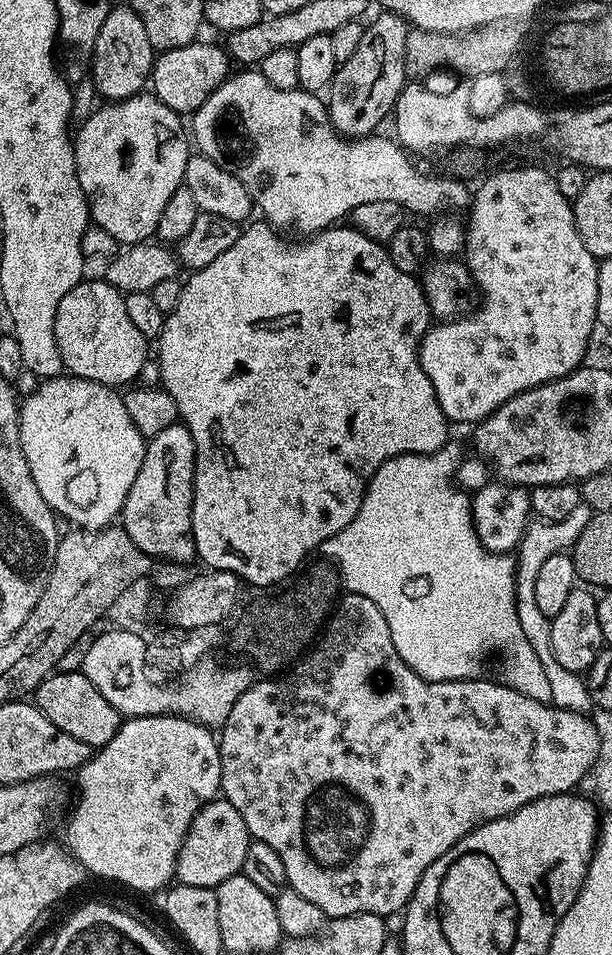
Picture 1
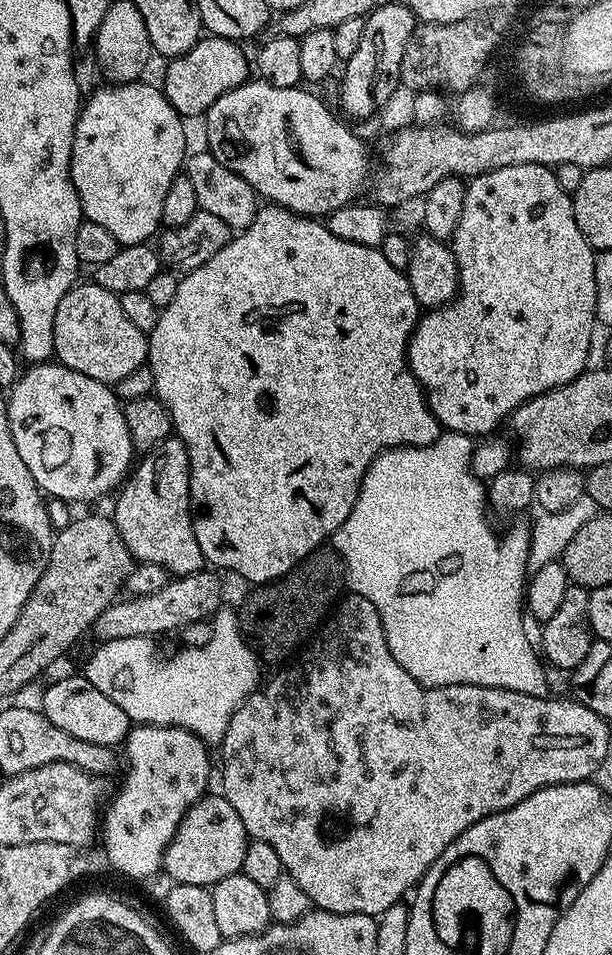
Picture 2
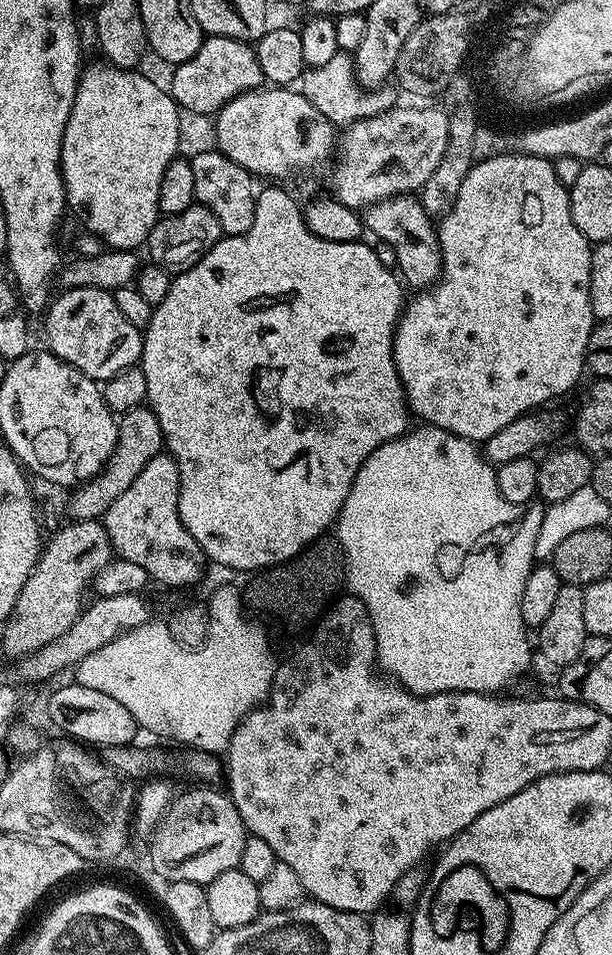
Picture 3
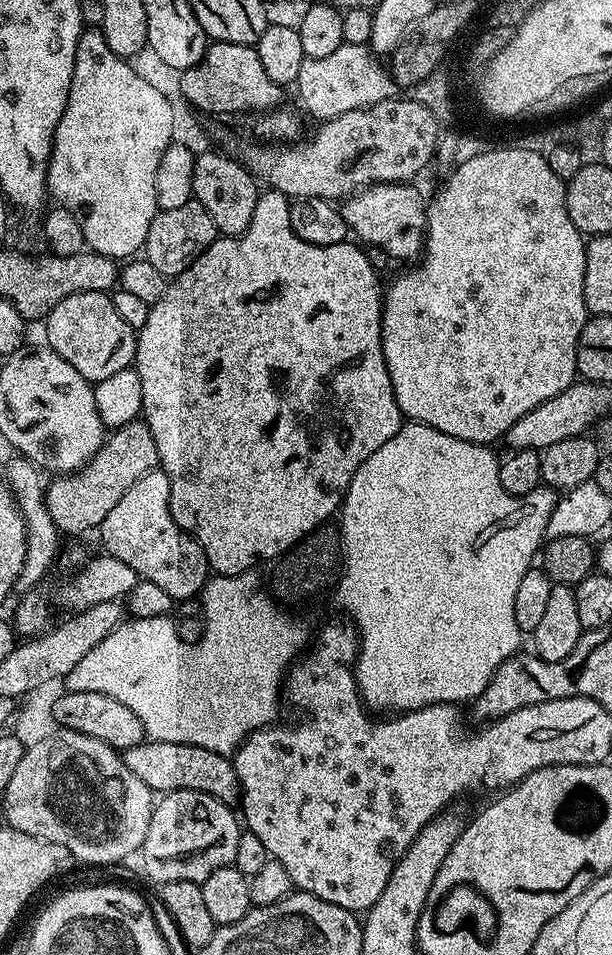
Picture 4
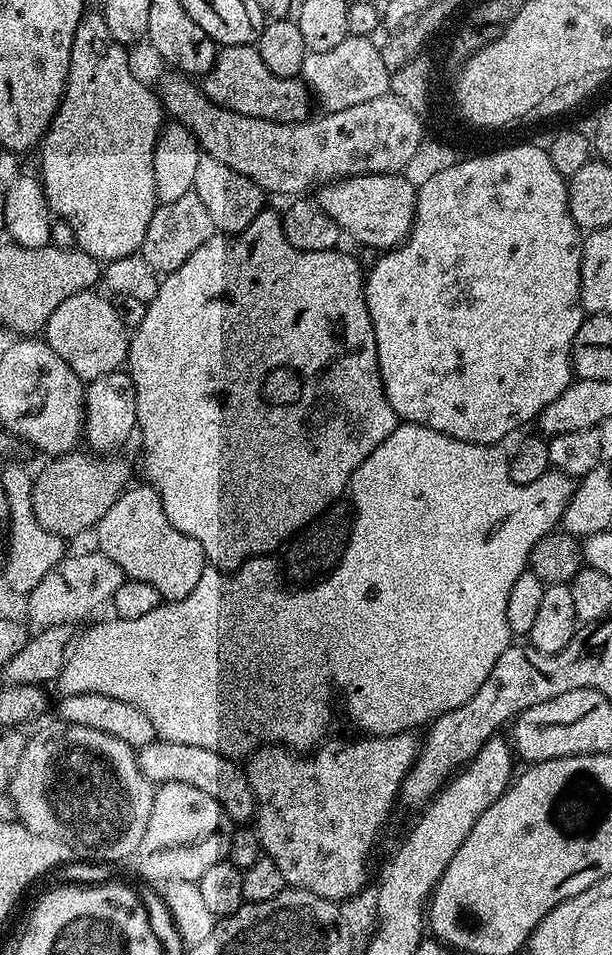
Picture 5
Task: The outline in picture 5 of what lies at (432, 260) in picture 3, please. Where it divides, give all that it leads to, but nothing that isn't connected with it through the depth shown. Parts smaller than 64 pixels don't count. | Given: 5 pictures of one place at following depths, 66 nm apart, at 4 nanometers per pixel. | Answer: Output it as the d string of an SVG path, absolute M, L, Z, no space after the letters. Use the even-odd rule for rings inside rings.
M383 172L382 174L362 174L361 176L348 176L345 180L333 180L319 185L314 199L330 218L336 220L341 233L357 245L365 244L381 250L396 248L408 237L408 231L412 229L414 214L416 213L417 185L411 184L402 174Z

